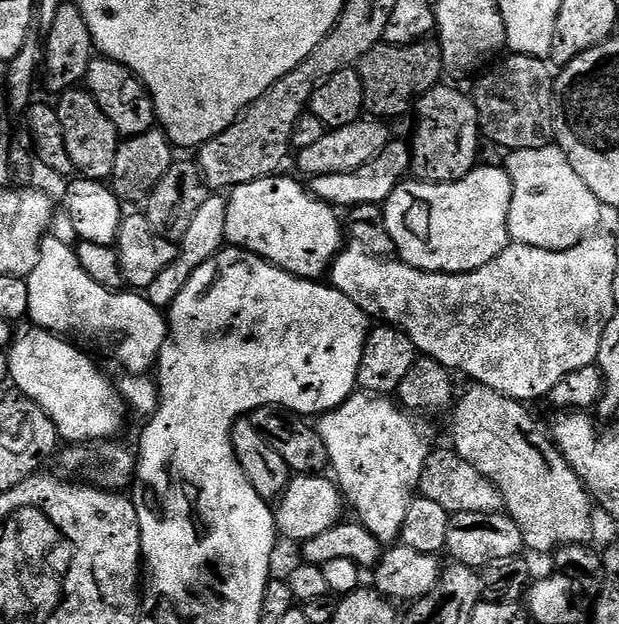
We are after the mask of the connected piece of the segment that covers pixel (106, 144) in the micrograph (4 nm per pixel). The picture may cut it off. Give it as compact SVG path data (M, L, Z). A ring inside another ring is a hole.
M74 89L64 91L56 100L55 108L63 125L63 141L67 145L67 154L71 156L74 172L82 179L108 180L115 169L119 136L107 113L99 109L99 101L95 101L87 90Z

